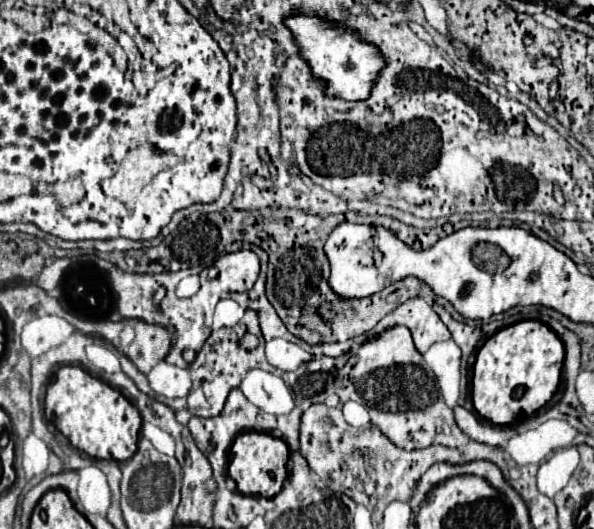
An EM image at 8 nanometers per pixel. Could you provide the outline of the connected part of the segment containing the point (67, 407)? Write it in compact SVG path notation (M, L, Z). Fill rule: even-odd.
M62 366L56 370L52 382L46 388L44 402L46 418L54 428L64 434L74 448L96 460L128 460L138 442L140 414L138 408L124 398L122 392L92 378L80 366Z

